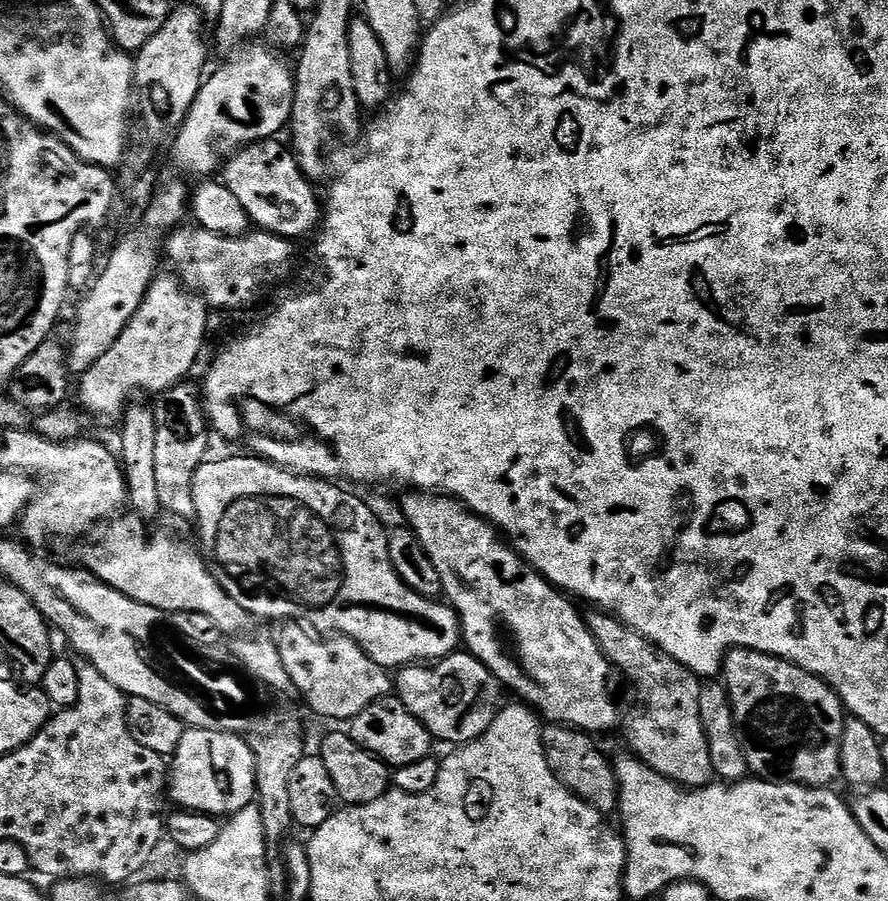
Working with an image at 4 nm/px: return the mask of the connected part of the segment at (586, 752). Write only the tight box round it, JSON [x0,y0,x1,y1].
[541,725,619,815]

